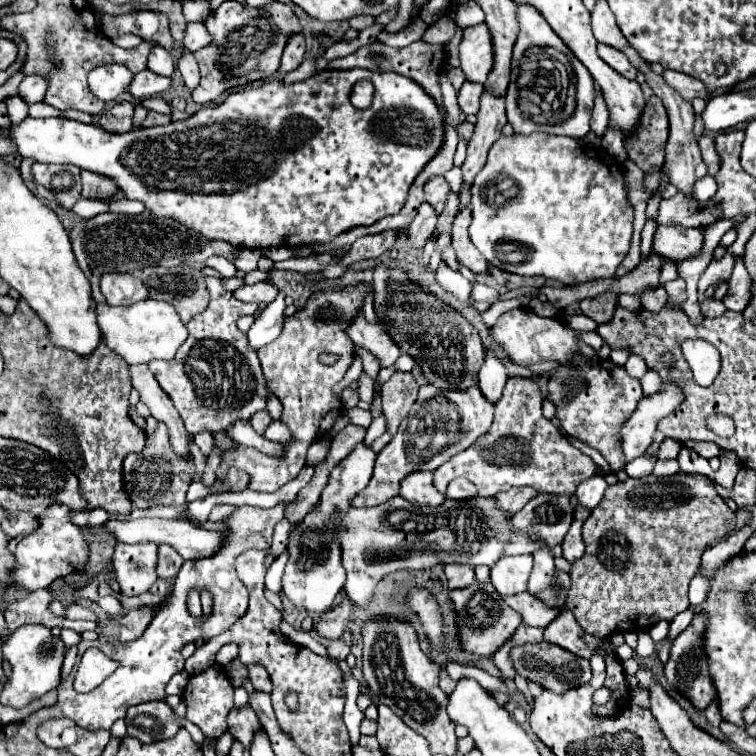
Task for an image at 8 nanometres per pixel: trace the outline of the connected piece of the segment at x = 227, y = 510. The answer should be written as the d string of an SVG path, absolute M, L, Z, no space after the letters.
M217 505L212 509L209 520L221 521L228 518L234 511L234 507L230 505Z

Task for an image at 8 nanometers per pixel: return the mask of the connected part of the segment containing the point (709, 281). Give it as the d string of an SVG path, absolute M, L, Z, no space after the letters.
M729 252L721 260L711 260L699 278L699 296L703 296L709 286L719 284L719 282L727 282L731 278L733 264L735 264L735 258Z

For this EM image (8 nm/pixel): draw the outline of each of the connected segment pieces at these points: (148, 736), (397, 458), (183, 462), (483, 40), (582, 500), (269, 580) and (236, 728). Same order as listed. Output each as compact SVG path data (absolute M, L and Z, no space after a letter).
M143 702L127 710L127 736L133 736L145 744L157 740L169 740L181 728L181 718L173 712L173 708L161 702Z
M429 384L419 386L413 410L409 410L405 422L401 422L401 430L397 430L391 442L377 454L369 486L351 500L351 506L377 506L393 496L399 496L399 484L407 474L419 470L433 472L453 458L453 454L467 450L479 436L483 436L493 422L493 412L495 404L491 404L477 386L467 390L441 390Z
M159 424L153 436L147 436L147 448L143 454L129 454L123 462L125 490L133 502L133 508L147 508L153 504L173 504L187 506L185 492L193 480L195 464L193 458L179 458L169 444L165 424Z
M477 24L465 28L463 40L459 46L461 54L461 70L471 82L485 82L489 70L493 68L493 42L489 28L485 24Z
M593 476L593 478L589 478L589 480L583 480L581 486L579 486L577 492L575 492L579 506L591 512L591 510L601 502L605 488L607 488L607 482L605 482L603 476L597 476L597 478Z
M287 549L272 563L271 568L267 570L265 576L265 586L271 590L271 592L279 592L282 585L282 576L289 554Z
M245 706L241 710L231 710L229 712L229 732L233 738L237 738L245 750L249 750L253 734L257 734L257 730L261 730L261 722L257 718L257 714L253 712L251 706Z

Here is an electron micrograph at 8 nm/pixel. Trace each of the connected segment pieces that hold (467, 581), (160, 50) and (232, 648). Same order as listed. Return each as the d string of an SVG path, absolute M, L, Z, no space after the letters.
M447 564L445 576L449 580L449 590L471 586L475 582L475 572L469 564Z
M155 46L149 54L149 70L161 76L173 76L175 74L175 64L171 58L171 52L165 50L163 46Z
M231 642L231 644L225 644L219 652L217 652L217 662L219 664L223 664L223 666L227 666L229 662L233 662L235 658L237 658L237 646L235 646L235 642Z

